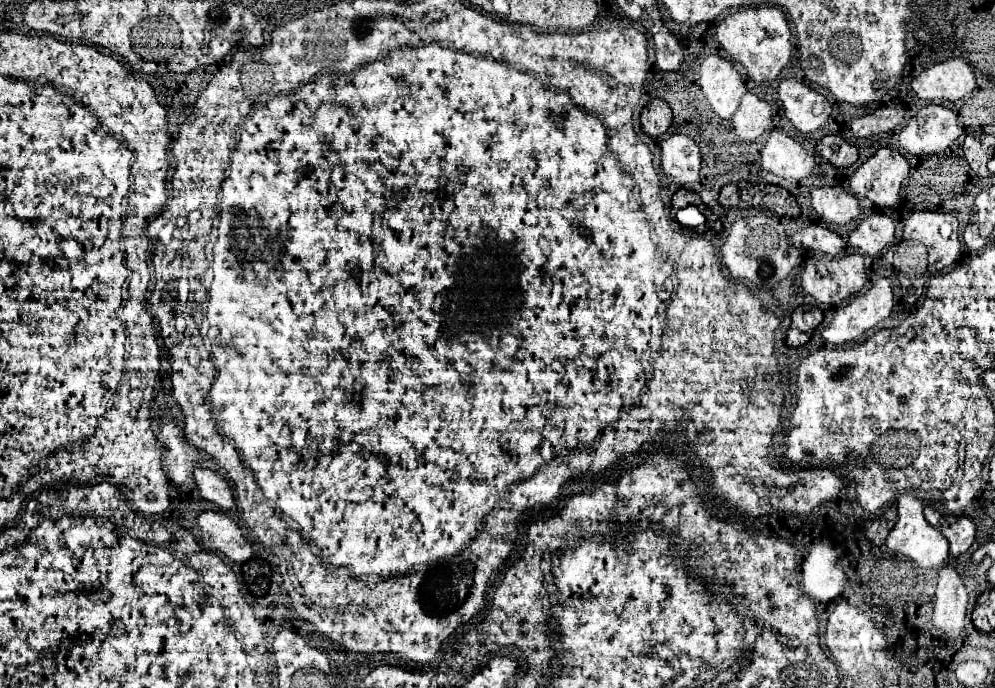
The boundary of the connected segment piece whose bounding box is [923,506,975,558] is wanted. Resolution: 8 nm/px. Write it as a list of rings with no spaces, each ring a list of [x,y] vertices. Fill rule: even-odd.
[[[931,506],[925,508],[925,520],[943,532],[943,536],[949,540],[949,558],[955,558],[963,552],[969,550],[969,546],[975,540],[975,524],[969,518],[959,518],[959,516],[941,516],[937,510]]]

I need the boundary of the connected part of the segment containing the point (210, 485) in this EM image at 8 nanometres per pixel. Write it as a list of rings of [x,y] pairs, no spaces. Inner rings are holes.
[[[197,468],[193,472],[193,476],[195,476],[195,484],[205,500],[221,506],[223,510],[233,508],[235,500],[233,500],[229,482],[225,478],[221,478],[219,474],[215,474],[213,470],[207,470],[207,468]]]

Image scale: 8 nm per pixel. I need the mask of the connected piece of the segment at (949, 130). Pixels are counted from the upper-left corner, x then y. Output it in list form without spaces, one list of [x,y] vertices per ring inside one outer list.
[[[923,106],[921,116],[909,118],[905,128],[899,132],[901,152],[905,156],[921,156],[945,150],[961,132],[951,116],[953,112],[945,106]]]

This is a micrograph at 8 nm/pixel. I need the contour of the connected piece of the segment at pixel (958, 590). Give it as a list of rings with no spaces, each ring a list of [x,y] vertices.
[[[945,566],[939,570],[939,598],[935,598],[931,622],[947,638],[955,640],[965,628],[965,612],[967,590],[963,586],[963,580],[951,566]]]

